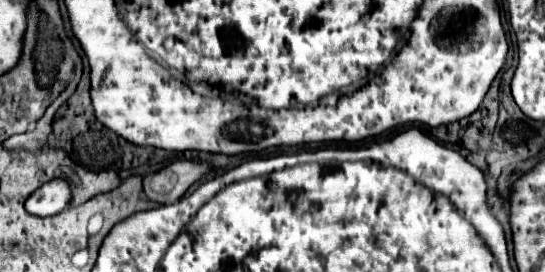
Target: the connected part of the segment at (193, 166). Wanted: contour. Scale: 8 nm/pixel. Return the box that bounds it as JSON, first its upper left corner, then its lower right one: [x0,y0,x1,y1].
[143,162,209,204]

